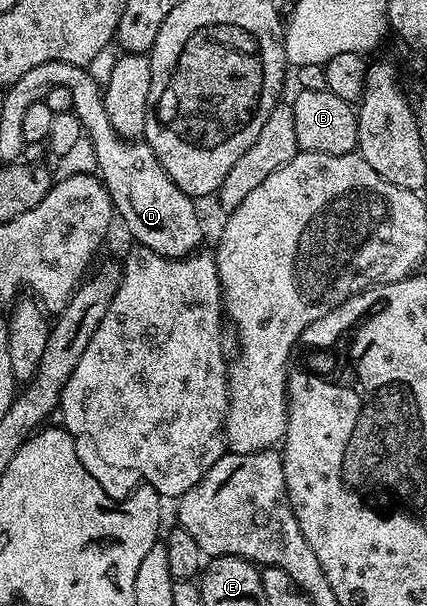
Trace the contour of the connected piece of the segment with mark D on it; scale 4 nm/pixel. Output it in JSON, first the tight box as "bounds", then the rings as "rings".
{"bounds":[59,67,205,259],"rings":[[[65,67],[60,70],[59,84],[67,87],[73,92],[72,112],[76,113],[81,121],[81,128],[84,136],[93,144],[93,153],[97,156],[99,176],[105,183],[105,190],[109,192],[109,197],[113,200],[113,207],[116,216],[125,224],[127,232],[133,236],[132,240],[143,247],[151,247],[164,257],[180,257],[182,259],[198,252],[202,248],[201,240],[205,233],[201,230],[201,217],[197,214],[194,198],[187,196],[175,183],[171,183],[171,175],[163,171],[155,151],[145,144],[141,139],[126,139],[119,136],[115,127],[111,125],[111,119],[107,119],[107,107],[105,106],[105,95],[102,86],[97,85],[92,79],[88,68],[85,67]]]}

